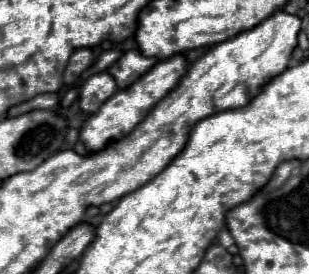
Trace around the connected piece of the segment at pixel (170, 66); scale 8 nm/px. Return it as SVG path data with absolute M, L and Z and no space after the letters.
M181 55L159 61L151 71L147 71L147 75L137 79L131 87L117 91L111 99L107 99L107 103L103 103L103 107L81 125L79 141L89 149L89 153L97 153L103 151L109 143L129 135L135 129L135 125L139 125L147 117L147 113L155 107L155 103L163 99L163 95L167 95L167 91L171 91L175 83L179 83L179 75L183 75L183 71L187 71L187 63Z

